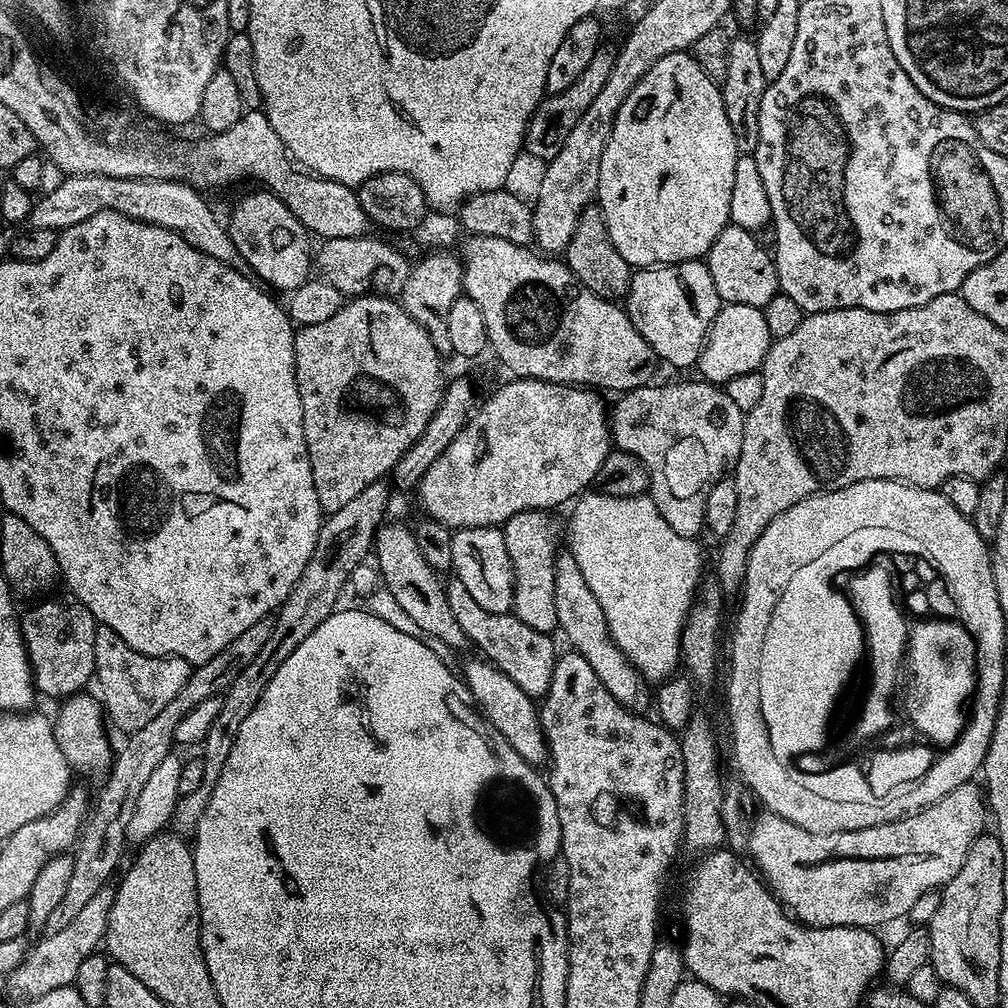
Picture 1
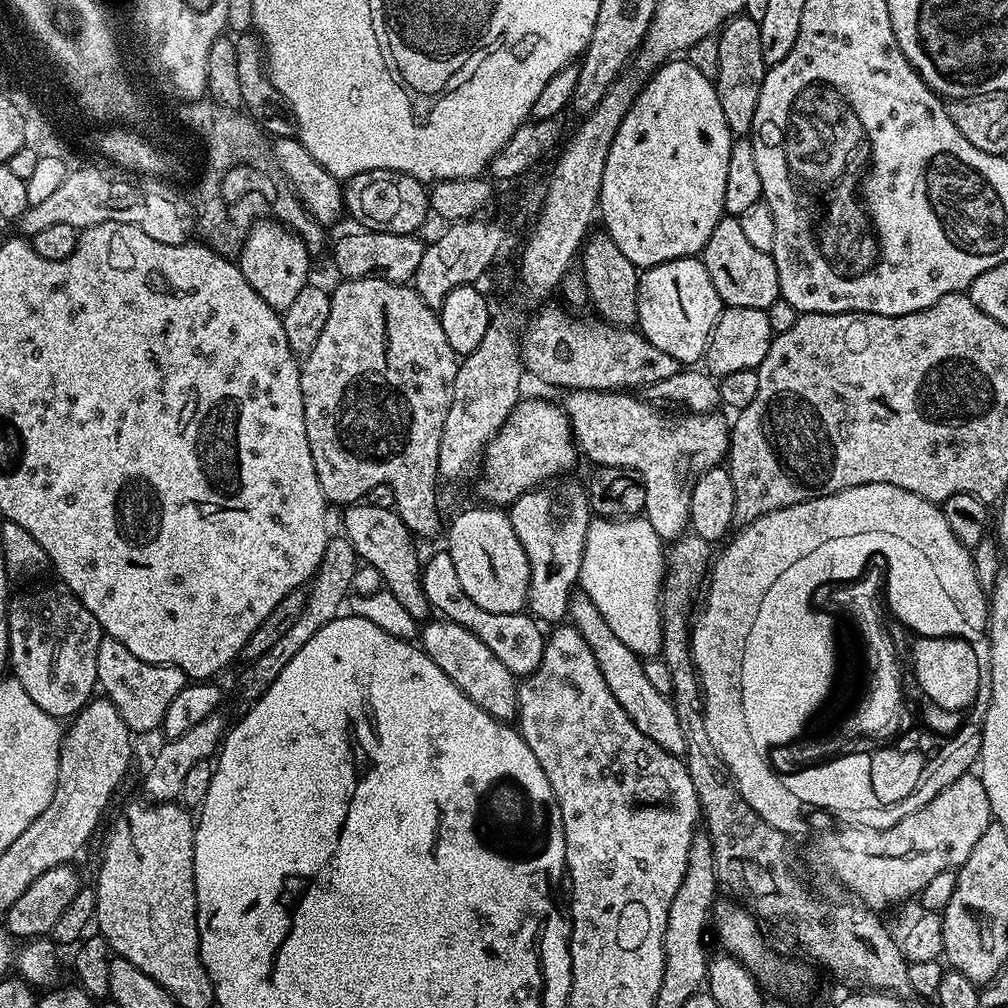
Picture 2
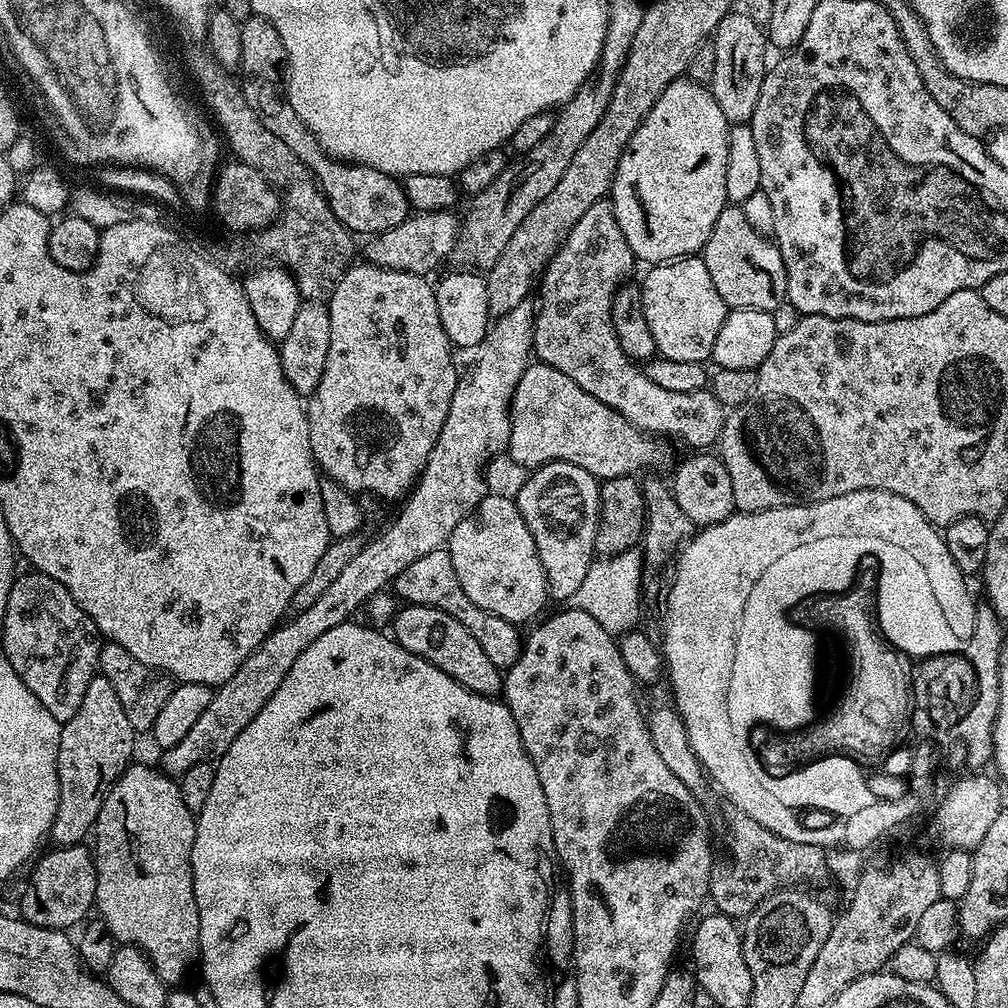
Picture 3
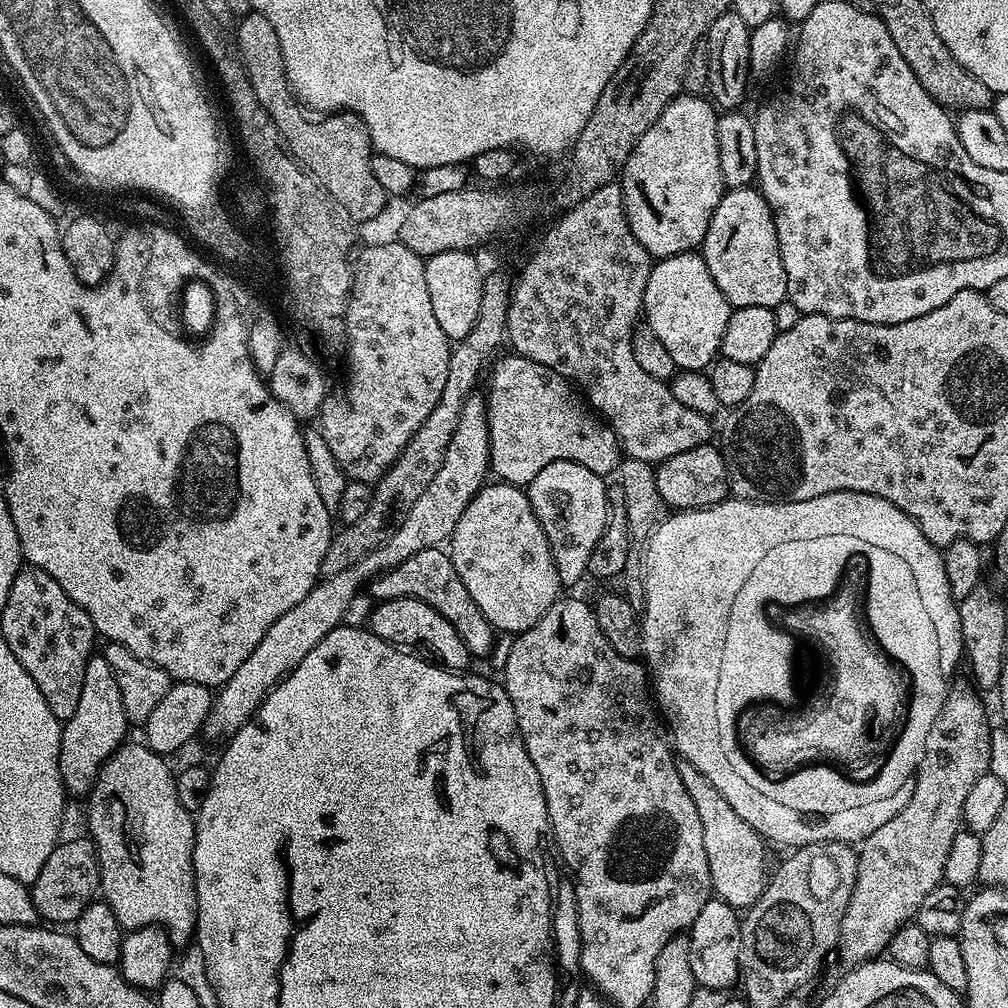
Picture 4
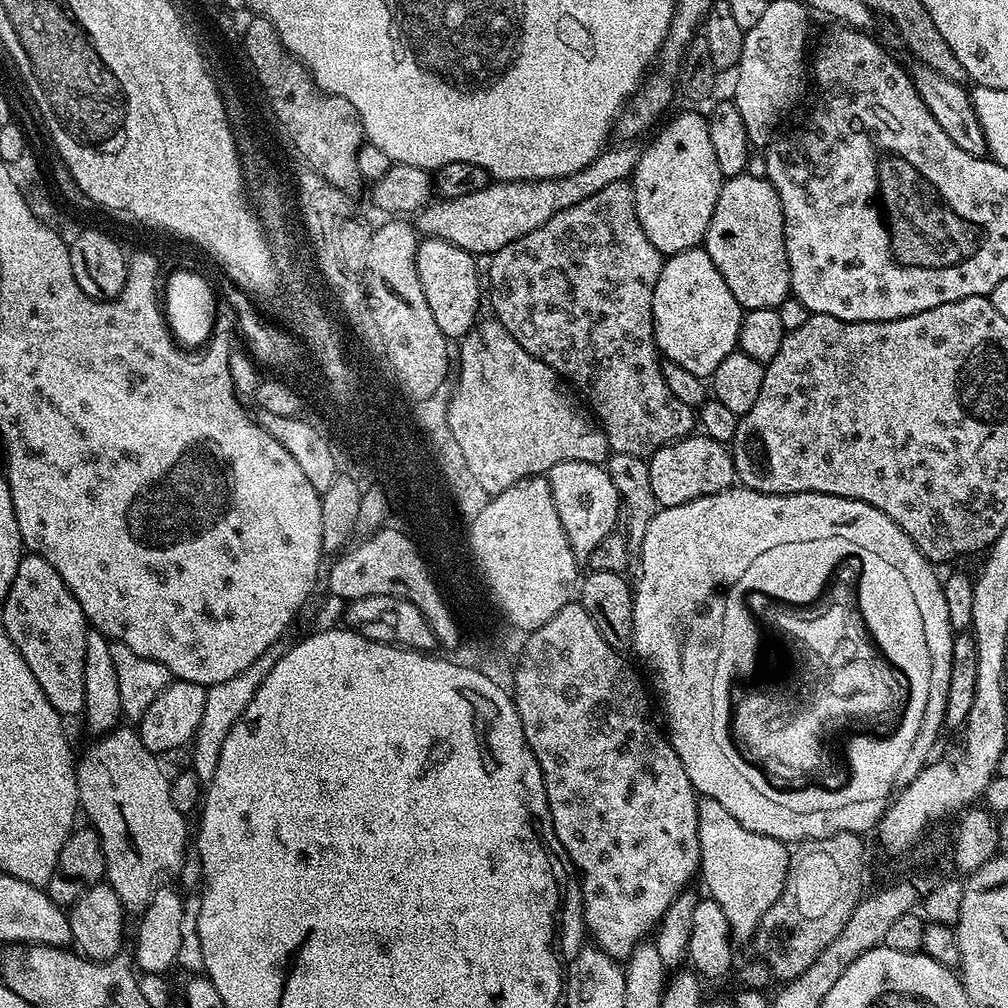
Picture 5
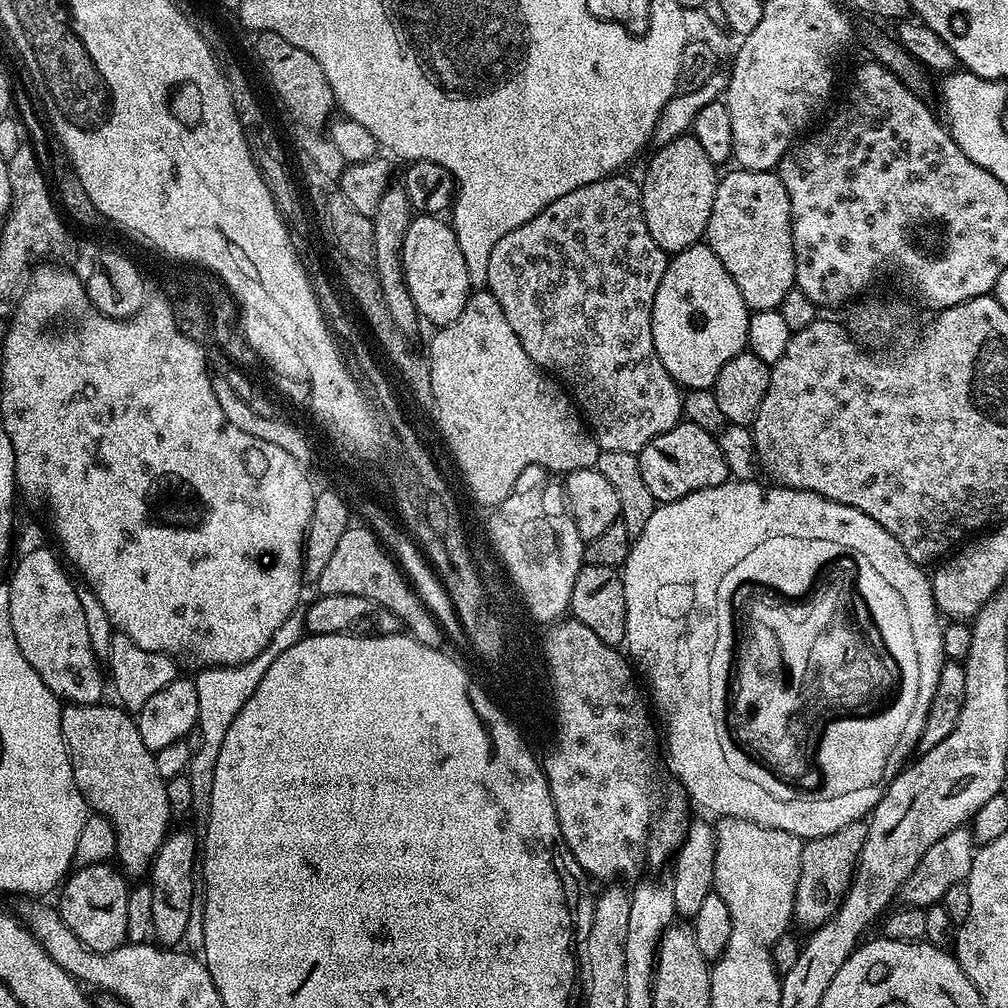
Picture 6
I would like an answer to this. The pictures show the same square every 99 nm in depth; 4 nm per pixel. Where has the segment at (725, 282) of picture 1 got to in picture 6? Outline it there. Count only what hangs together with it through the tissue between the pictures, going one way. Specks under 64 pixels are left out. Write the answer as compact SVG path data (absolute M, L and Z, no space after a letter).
M735 171L729 176L719 177L708 219L706 243L714 250L718 262L726 266L726 274L734 278L734 286L738 286L738 294L742 294L749 309L756 304L768 304L774 309L779 309L780 303L796 282L790 194L786 194L786 186L782 186L780 177L775 171Z

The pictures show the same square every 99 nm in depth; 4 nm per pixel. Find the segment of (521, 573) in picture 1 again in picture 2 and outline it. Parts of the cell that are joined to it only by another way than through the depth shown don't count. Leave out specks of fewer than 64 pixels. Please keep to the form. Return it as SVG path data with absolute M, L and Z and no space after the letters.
M564 482L531 488L507 509L518 542L522 542L530 562L527 611L548 626L559 625L568 615L568 603L580 582L586 532L594 519L585 485L560 483Z

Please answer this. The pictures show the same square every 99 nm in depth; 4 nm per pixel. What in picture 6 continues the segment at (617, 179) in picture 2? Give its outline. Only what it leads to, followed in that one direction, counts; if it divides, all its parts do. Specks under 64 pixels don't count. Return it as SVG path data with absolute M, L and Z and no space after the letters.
M691 134L656 148L648 173L640 184L640 201L650 230L650 238L663 252L675 254L691 244L701 243L708 230L708 219L718 183L717 165L706 158L706 150Z

